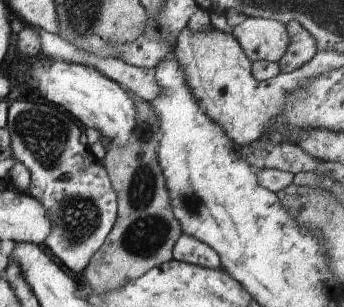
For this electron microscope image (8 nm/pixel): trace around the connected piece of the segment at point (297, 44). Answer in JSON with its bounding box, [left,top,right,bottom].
[279,21,318,74]

